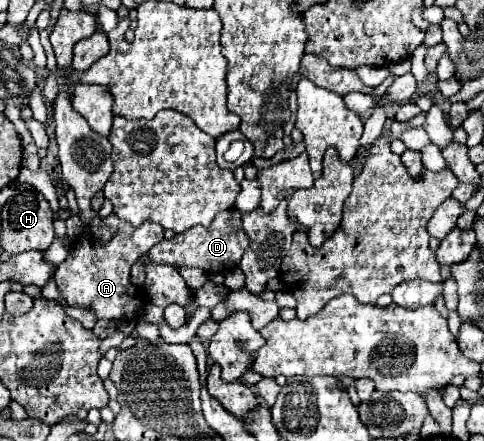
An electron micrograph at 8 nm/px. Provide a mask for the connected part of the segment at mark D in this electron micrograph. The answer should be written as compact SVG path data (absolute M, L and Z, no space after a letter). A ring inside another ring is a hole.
M228 209L216 215L208 227L192 227L172 239L162 239L148 251L154 263L166 263L174 267L198 267L204 273L222 273L238 267L244 251L248 247L248 237L242 229L242 213L238 209Z

